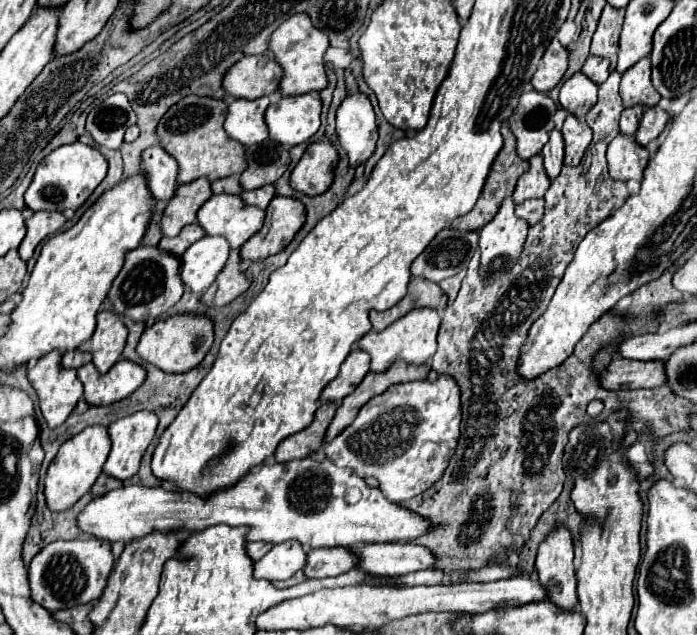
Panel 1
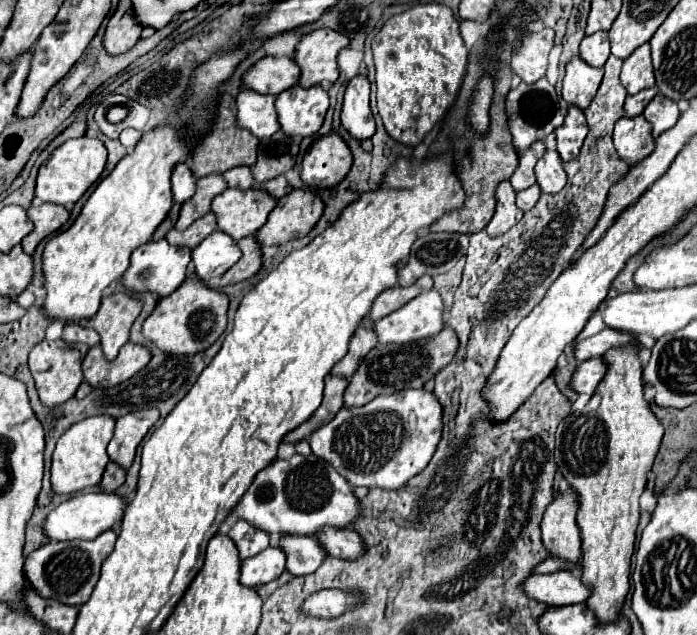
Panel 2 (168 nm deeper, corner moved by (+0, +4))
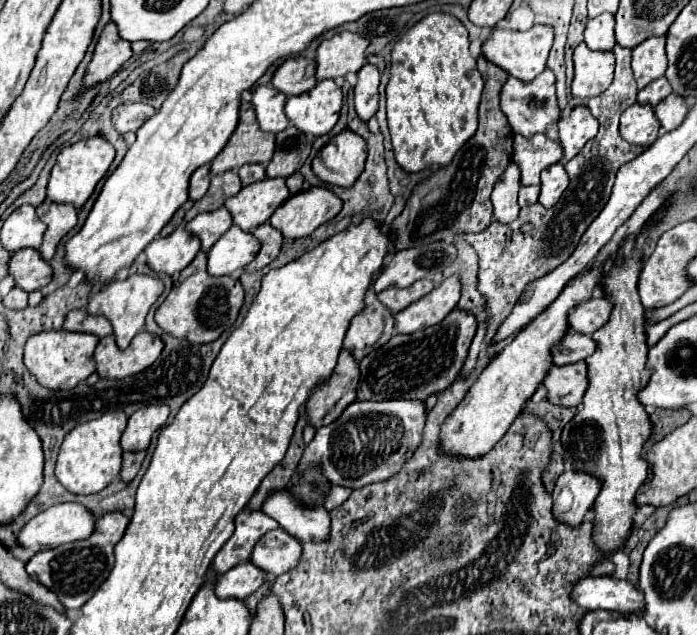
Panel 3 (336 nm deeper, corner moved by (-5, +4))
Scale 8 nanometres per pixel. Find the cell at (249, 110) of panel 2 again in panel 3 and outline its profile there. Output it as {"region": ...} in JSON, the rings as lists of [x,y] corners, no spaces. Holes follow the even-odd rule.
{"region":[[[258,86],[252,92],[252,106],[256,110],[256,120],[260,130],[278,134],[288,128],[288,118],[284,114],[286,96],[272,86]]]}

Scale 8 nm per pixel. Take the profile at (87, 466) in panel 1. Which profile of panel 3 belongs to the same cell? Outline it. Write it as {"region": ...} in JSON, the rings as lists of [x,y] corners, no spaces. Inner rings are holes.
{"region":[[[110,412],[98,420],[84,422],[66,434],[56,462],[56,478],[60,484],[74,494],[94,494],[106,488],[120,472],[122,448],[120,436],[126,428],[128,416],[124,412]]]}

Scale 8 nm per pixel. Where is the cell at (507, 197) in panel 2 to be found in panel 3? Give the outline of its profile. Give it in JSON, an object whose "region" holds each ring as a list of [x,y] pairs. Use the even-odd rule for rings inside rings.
{"region":[[[510,164],[502,178],[496,182],[492,192],[492,204],[494,204],[494,220],[506,224],[514,222],[520,214],[518,206],[518,190],[520,190],[520,170],[516,164]]]}

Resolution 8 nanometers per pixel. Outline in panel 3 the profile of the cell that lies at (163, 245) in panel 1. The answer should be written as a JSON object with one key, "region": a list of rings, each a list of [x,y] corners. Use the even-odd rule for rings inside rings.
{"region":[[[218,208],[214,212],[198,214],[192,222],[186,224],[186,230],[200,238],[202,250],[208,252],[212,244],[232,226],[232,216],[226,208]]]}

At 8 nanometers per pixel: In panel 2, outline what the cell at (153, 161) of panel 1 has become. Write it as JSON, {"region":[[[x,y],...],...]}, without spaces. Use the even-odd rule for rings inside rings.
{"region":[[[177,164],[177,168],[173,170],[173,176],[171,176],[175,200],[177,202],[189,200],[195,194],[195,182],[197,182],[197,178],[193,176],[189,164]]]}

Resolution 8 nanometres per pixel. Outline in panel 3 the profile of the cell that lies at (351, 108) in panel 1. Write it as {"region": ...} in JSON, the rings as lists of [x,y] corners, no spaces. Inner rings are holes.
{"region":[[[366,64],[358,72],[358,84],[354,86],[354,106],[362,122],[368,122],[378,110],[378,84],[380,74],[376,66]]]}

